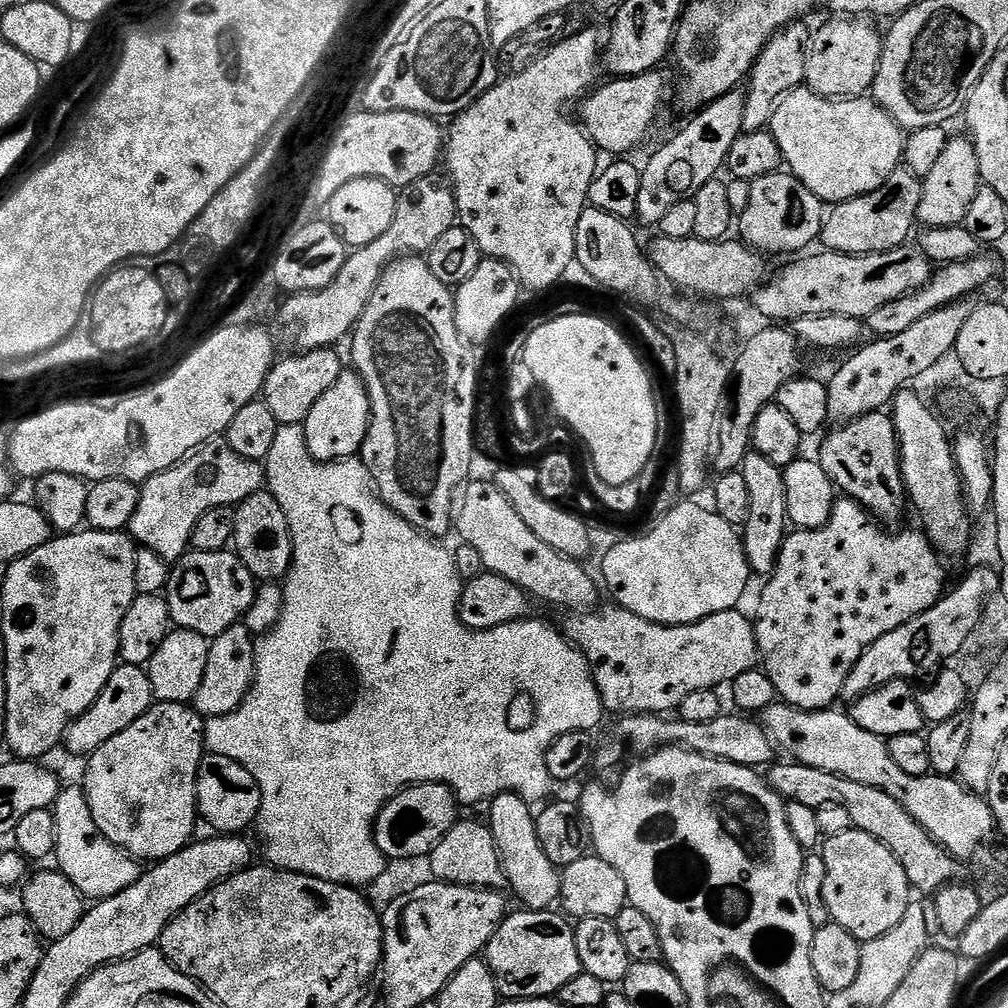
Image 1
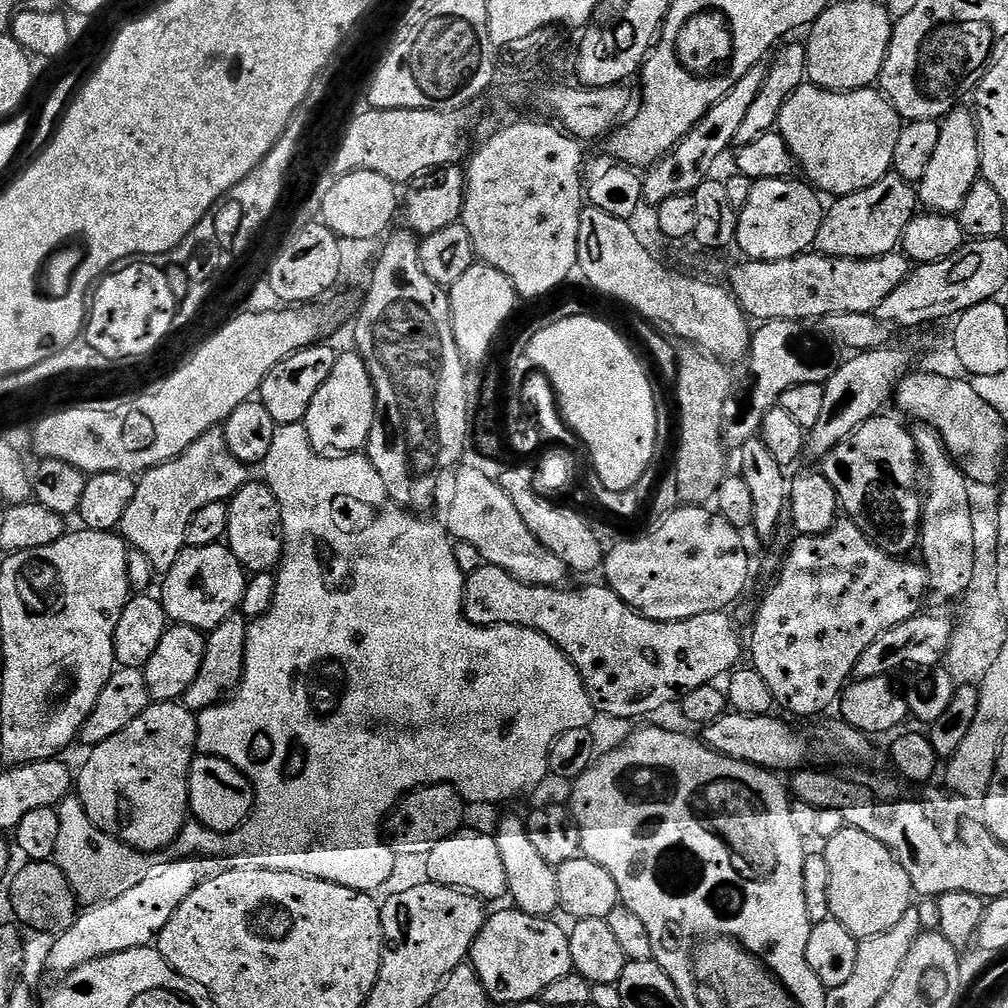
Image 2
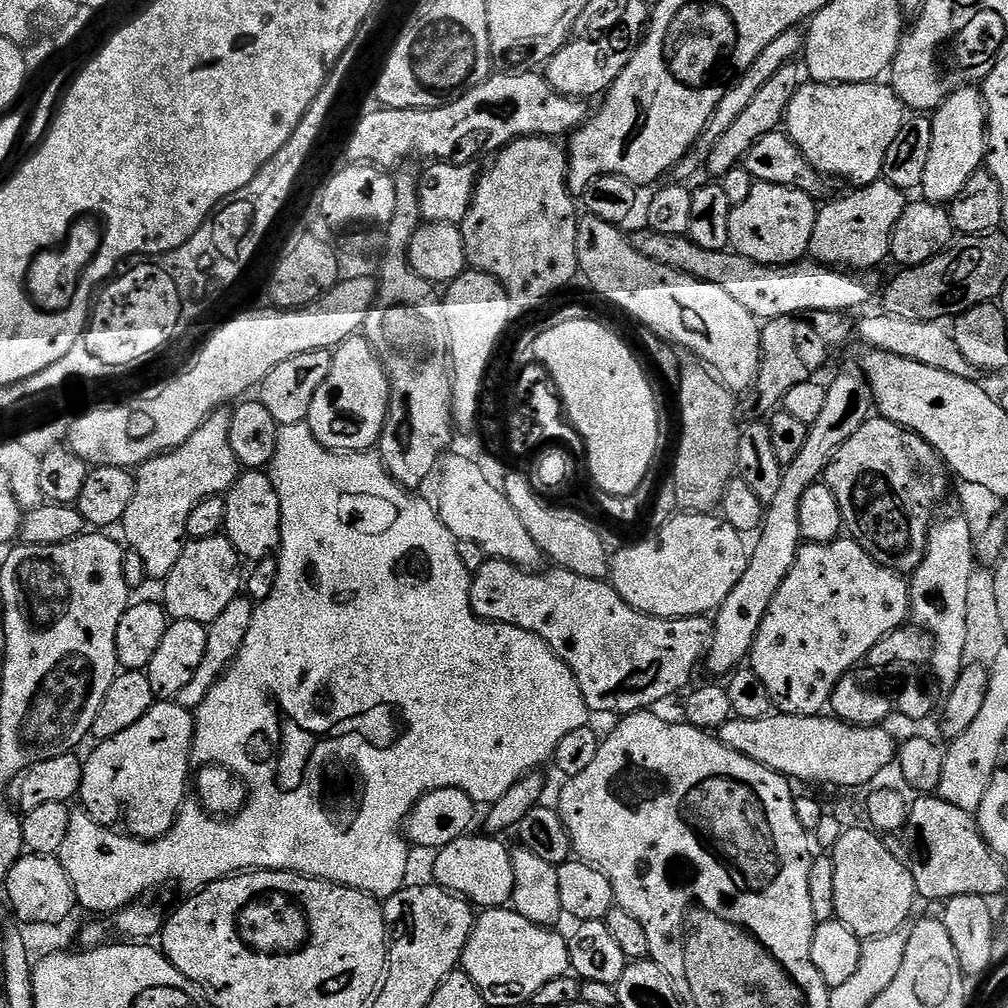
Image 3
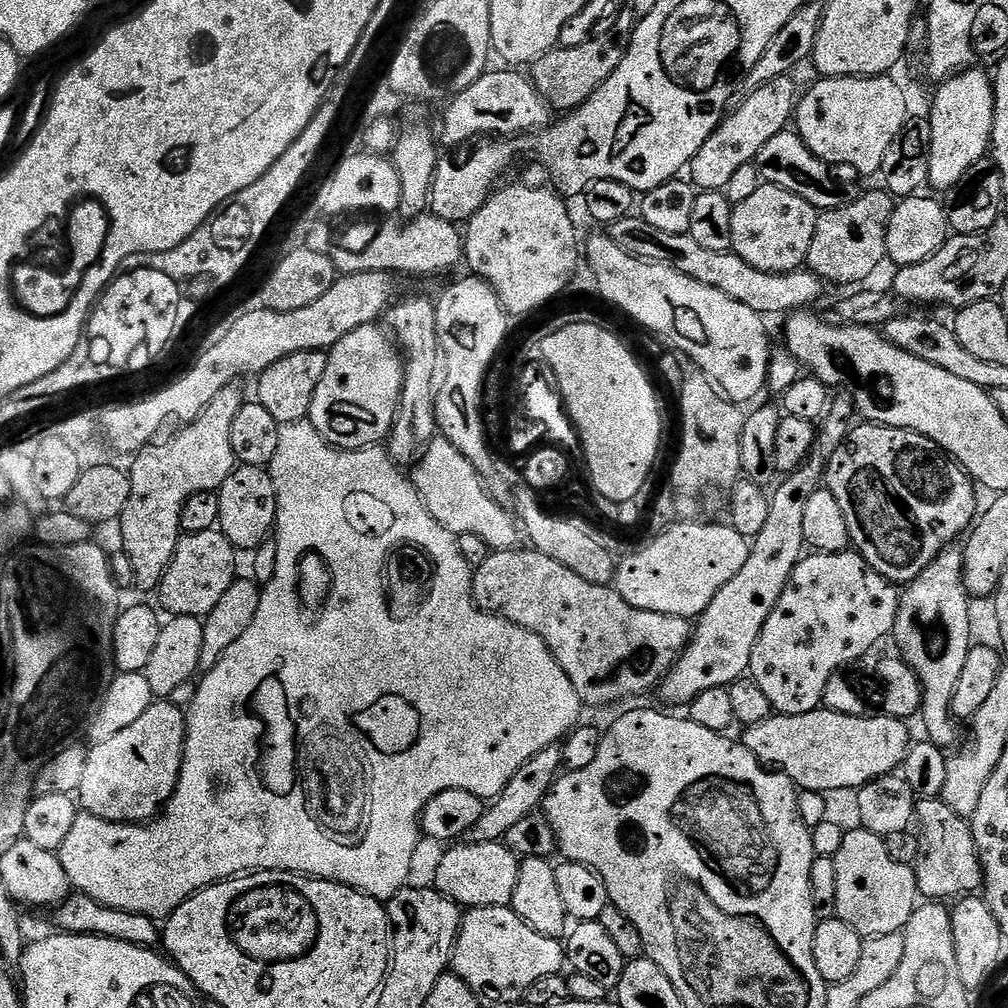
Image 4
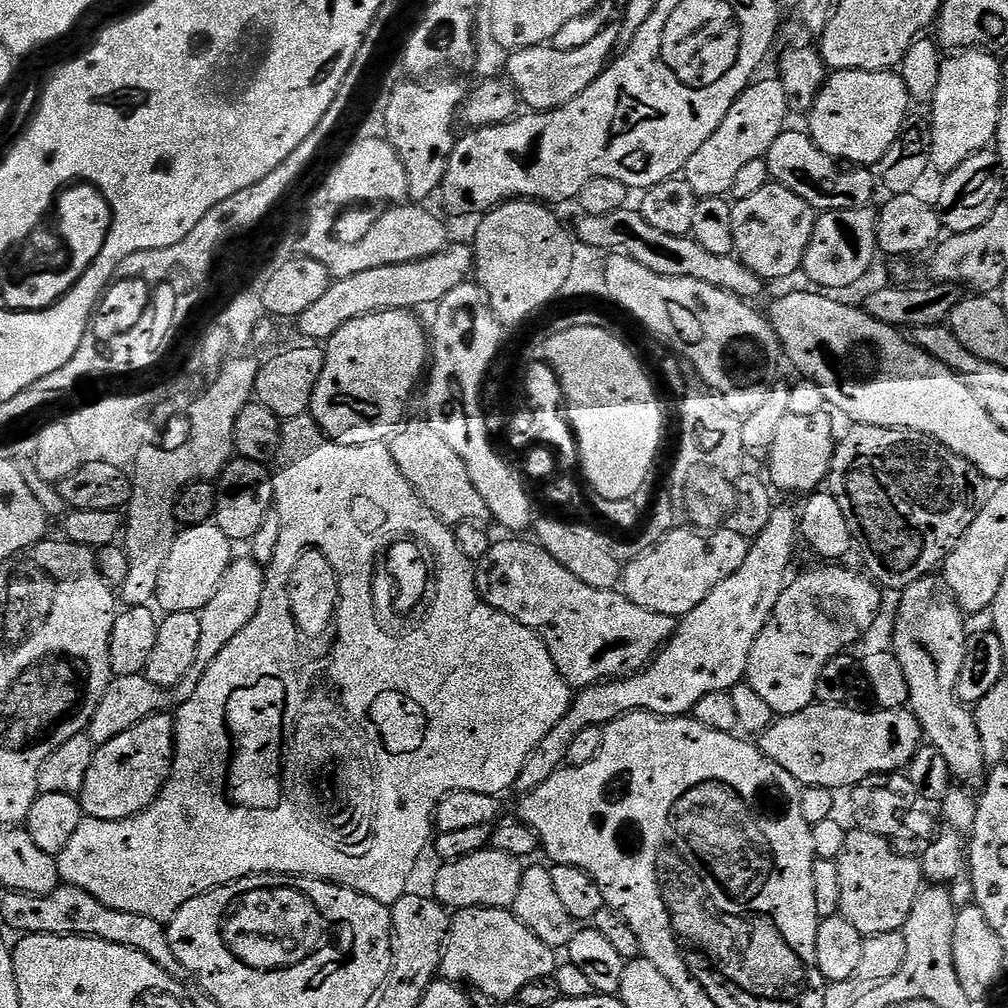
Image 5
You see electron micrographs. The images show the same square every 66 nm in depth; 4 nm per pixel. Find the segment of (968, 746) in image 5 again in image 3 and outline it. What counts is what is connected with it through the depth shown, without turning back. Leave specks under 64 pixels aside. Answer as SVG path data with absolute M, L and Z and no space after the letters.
M963 514L948 516L945 520L937 519L928 531L928 545L924 551L922 562L910 576L910 620L915 627L928 633L932 638L932 659L930 672L937 685L947 690L958 682L958 674L962 674L966 659L966 598L969 593L970 578L978 569L977 537L972 535Z

